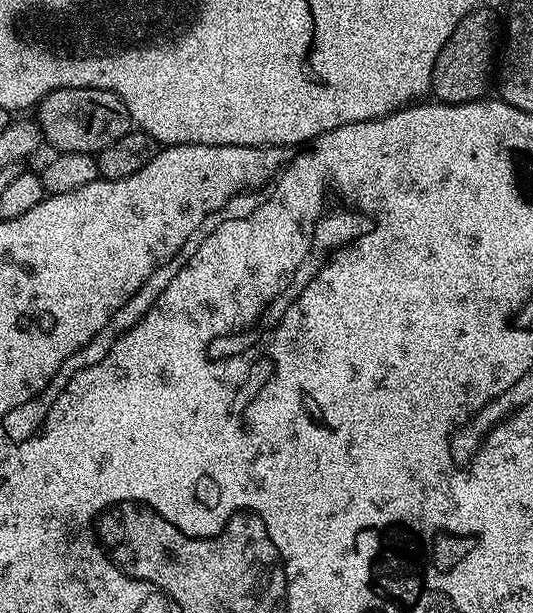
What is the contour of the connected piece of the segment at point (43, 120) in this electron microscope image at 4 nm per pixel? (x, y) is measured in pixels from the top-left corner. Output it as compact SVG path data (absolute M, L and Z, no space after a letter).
M60 88L44 96L36 107L36 121L42 129L42 136L47 147L55 146L58 152L84 152L98 155L101 150L108 148L108 144L116 144L120 136L130 133L132 123L128 108L124 108L122 101L112 92L97 90L96 88Z

